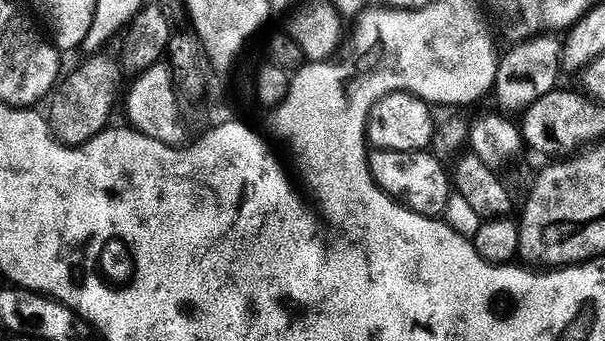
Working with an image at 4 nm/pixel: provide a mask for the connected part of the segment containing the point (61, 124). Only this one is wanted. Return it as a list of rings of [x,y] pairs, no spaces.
[[[105,54],[93,55],[80,70],[69,74],[61,83],[58,95],[51,101],[52,110],[48,112],[51,131],[61,139],[67,147],[82,146],[107,129],[118,86],[122,80],[119,66]]]

